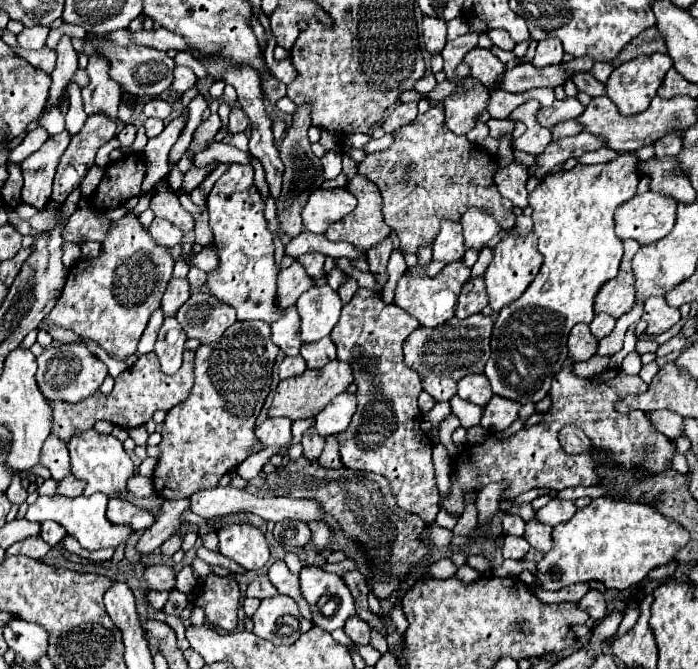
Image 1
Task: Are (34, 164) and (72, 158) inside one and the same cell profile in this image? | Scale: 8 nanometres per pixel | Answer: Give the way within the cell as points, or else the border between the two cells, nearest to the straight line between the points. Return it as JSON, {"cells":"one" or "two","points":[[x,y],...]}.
{"cells":"two","points":[[51,202],[50,198],[55,173],[72,136]]}

